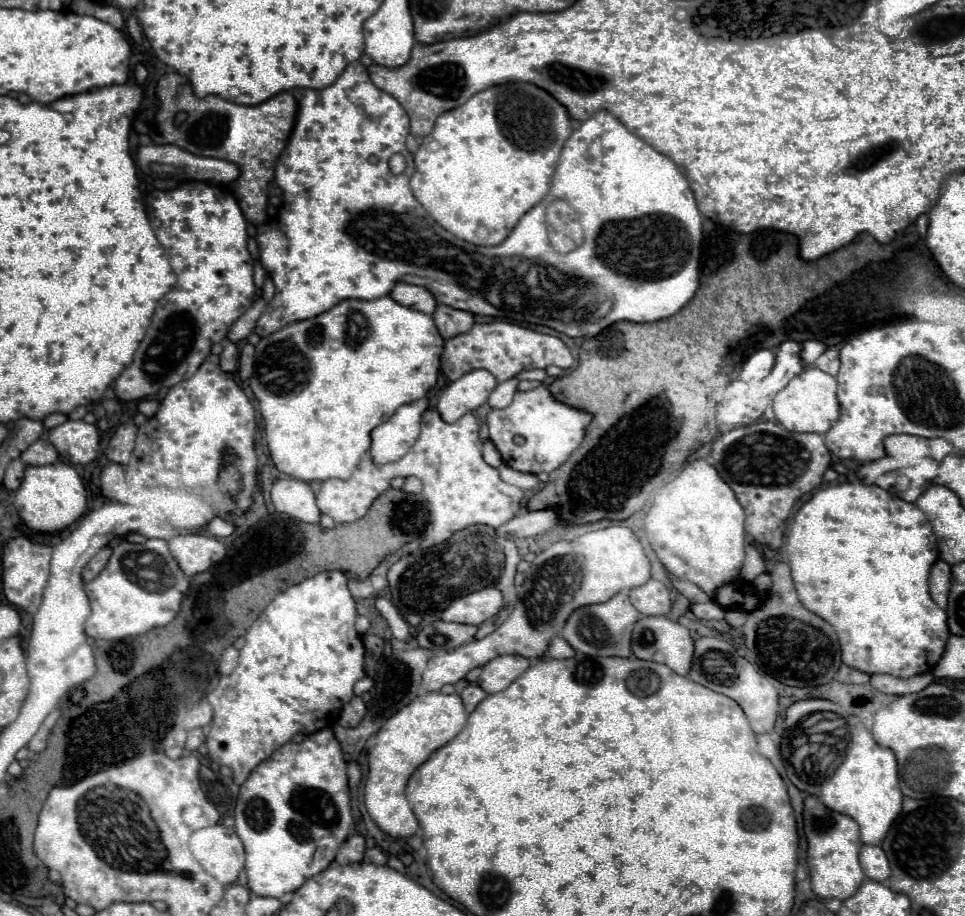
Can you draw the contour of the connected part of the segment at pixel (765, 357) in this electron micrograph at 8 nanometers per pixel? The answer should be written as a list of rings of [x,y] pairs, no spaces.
[[[770,349],[756,351],[742,367],[742,379],[744,381],[760,381],[764,379],[774,367],[774,353]]]

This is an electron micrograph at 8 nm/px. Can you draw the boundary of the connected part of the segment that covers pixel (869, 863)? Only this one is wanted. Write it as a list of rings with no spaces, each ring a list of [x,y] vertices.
[[[862,845],[860,865],[864,869],[864,875],[872,881],[886,881],[890,877],[888,859],[886,859],[882,847],[878,847],[878,845]]]

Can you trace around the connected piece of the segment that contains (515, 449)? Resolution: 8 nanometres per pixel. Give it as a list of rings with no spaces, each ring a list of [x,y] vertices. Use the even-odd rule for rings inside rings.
[[[536,387],[526,393],[516,393],[512,405],[506,409],[494,409],[486,423],[490,427],[490,441],[498,447],[508,467],[522,473],[550,473],[558,469],[574,449],[578,449],[590,419],[590,413],[558,403],[546,387]],[[516,435],[522,435],[526,441],[522,445],[514,443]]]

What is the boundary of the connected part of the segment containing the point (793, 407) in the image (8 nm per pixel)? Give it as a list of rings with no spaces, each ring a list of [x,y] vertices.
[[[806,367],[796,375],[782,391],[774,395],[774,415],[782,427],[800,433],[824,435],[838,421],[838,401],[836,401],[836,379],[816,367]]]

